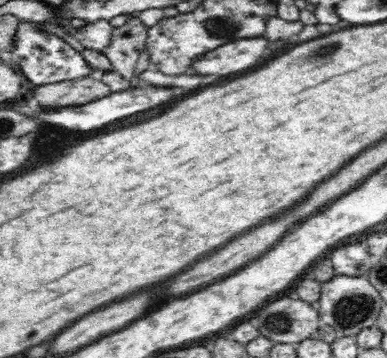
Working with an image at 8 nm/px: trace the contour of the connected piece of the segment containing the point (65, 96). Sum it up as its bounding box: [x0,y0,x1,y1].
[33,76,111,108]

